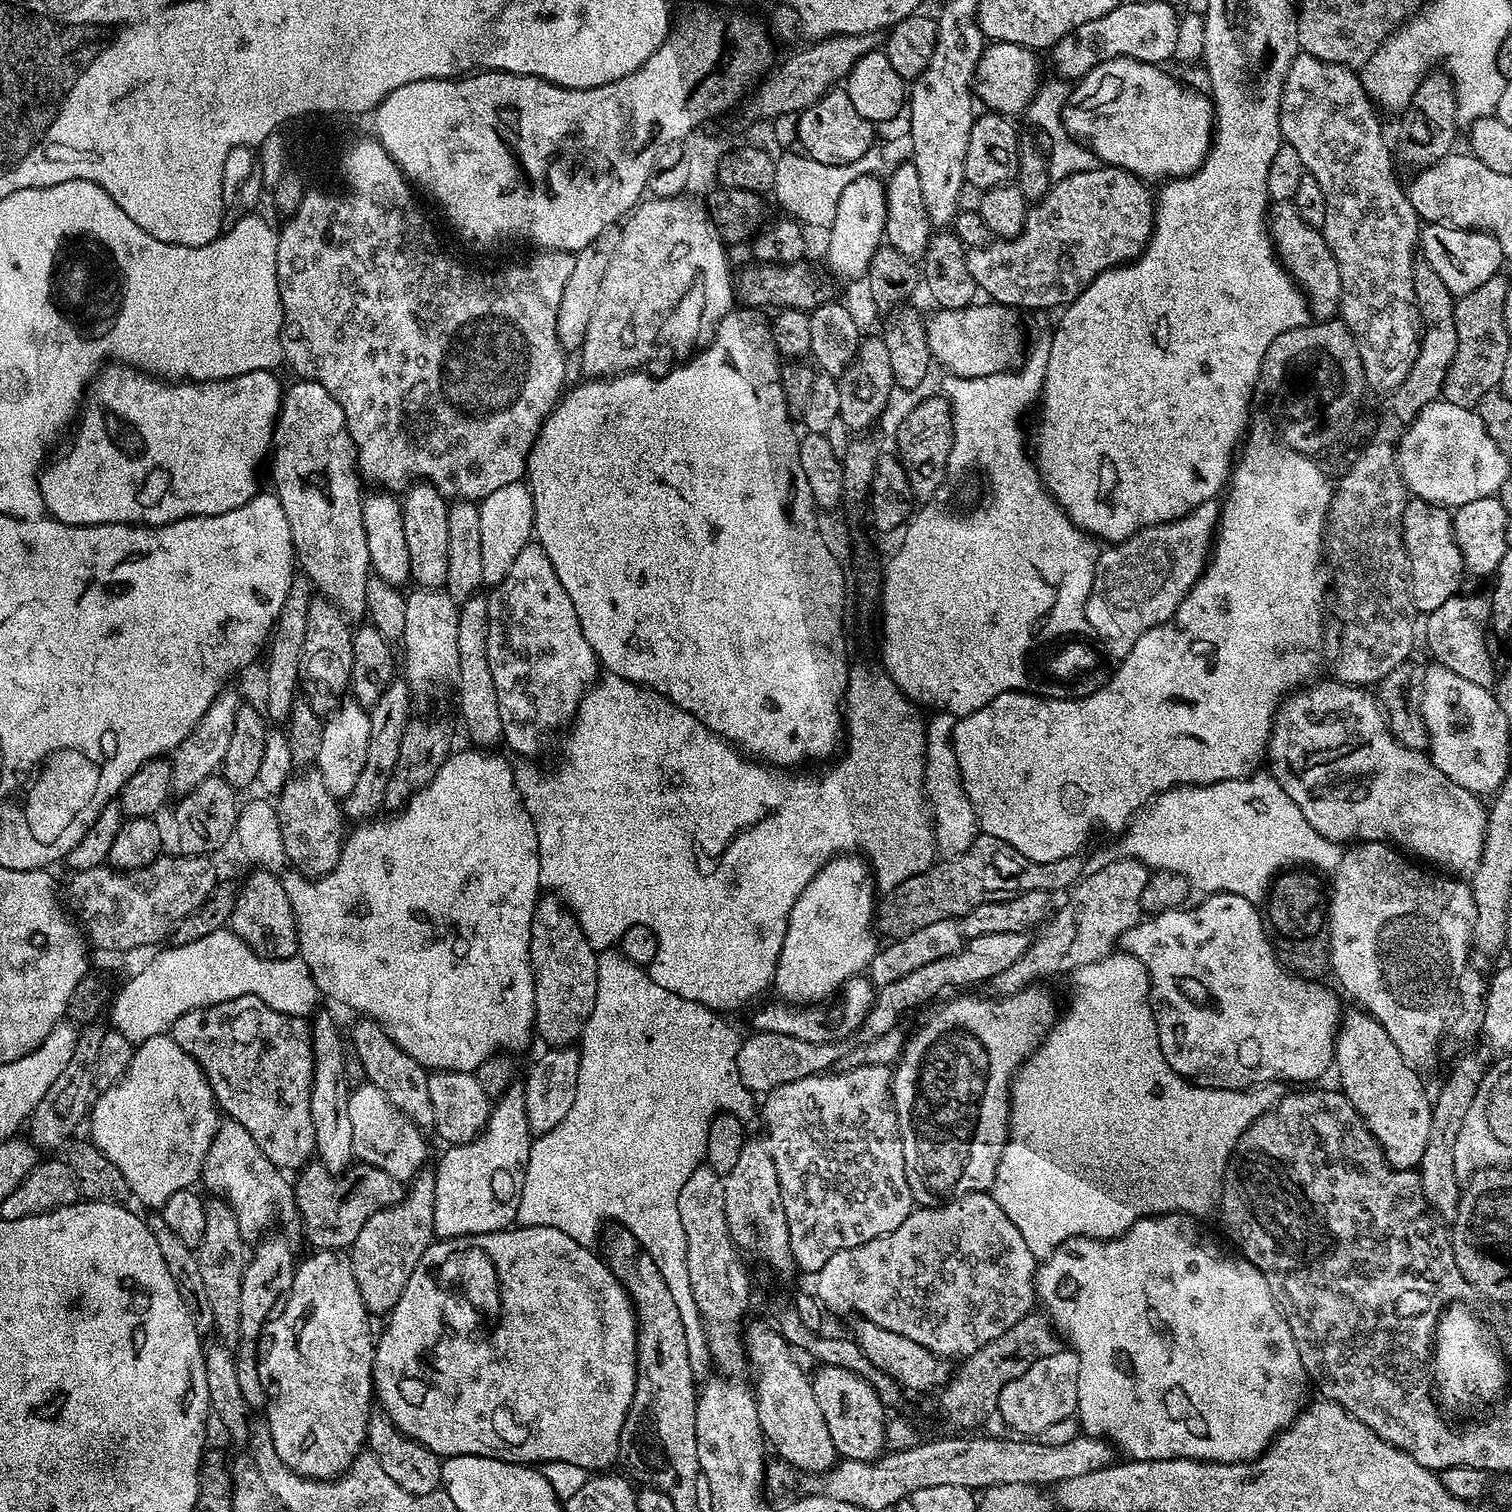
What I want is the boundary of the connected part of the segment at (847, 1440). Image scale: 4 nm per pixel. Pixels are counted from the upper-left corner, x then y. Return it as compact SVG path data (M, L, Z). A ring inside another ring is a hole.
M829 1364L817 1367L811 1377L814 1398L826 1417L830 1442L834 1442L837 1457L846 1460L878 1460L885 1455L884 1425L886 1405L878 1398L874 1386L858 1374Z

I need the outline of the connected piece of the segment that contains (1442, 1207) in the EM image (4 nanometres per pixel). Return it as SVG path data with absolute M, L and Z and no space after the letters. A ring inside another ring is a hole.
M1468 1052L1456 1060L1456 1065L1448 1072L1440 1093L1435 1093L1430 1122L1430 1138L1426 1138L1426 1150L1422 1153L1419 1166L1422 1190L1426 1194L1428 1207L1441 1221L1451 1222L1456 1219L1456 1211L1460 1205L1462 1191L1461 1177L1454 1170L1454 1142L1458 1142L1458 1130L1462 1130L1462 1122L1466 1119L1466 1110L1474 1102L1474 1094L1478 1094L1478 1086L1486 1071L1486 1063L1480 1056Z

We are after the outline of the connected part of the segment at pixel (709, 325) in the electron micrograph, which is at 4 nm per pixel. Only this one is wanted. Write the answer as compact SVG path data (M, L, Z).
M648 198L637 204L623 221L618 250L606 270L598 306L578 353L585 377L611 378L644 370L660 355L677 356L677 361L683 362L712 341L720 320L732 311L734 270L728 261L729 249L705 209L690 201L688 198Z

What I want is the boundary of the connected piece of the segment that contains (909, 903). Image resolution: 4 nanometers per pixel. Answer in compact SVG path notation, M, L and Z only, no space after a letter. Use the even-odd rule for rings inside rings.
M977 835L975 842L960 856L941 859L924 873L887 889L876 909L875 931L881 937L901 940L934 922L959 921L970 914L974 906L986 902L1002 902L1030 890L1055 894L1063 888L1071 889L1085 875L1084 859L1078 855L1058 858L1058 862L1034 862L998 838Z

